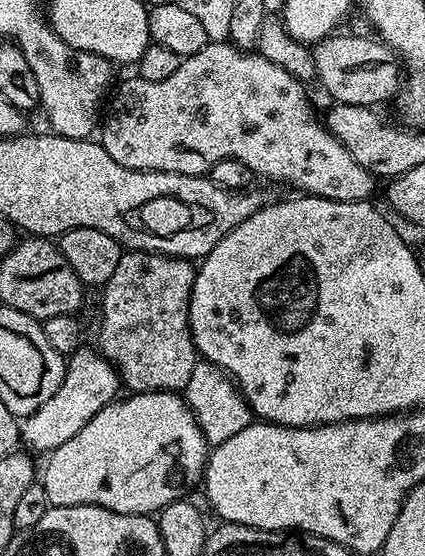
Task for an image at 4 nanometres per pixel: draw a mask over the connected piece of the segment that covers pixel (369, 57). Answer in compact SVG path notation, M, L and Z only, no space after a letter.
M331 35L313 46L314 75L317 84L326 88L326 93L339 105L365 105L378 107L381 101L386 101L399 92L404 80L404 69L393 49L383 45L381 40L370 37L338 37Z

